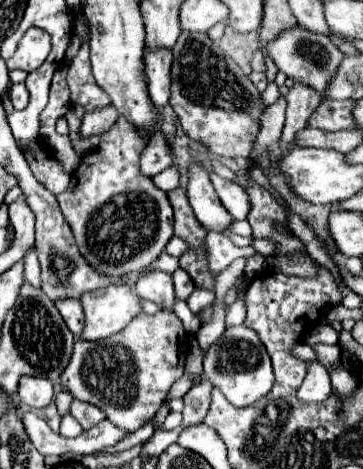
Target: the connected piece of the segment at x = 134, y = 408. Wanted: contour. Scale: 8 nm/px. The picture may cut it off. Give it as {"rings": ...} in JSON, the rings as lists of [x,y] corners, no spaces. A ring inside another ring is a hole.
{"rings":[[[174,312],[136,316],[118,336],[106,340],[76,340],[60,386],[72,398],[94,404],[116,428],[134,432],[152,420],[170,386],[182,378],[189,353],[189,336]]]}

